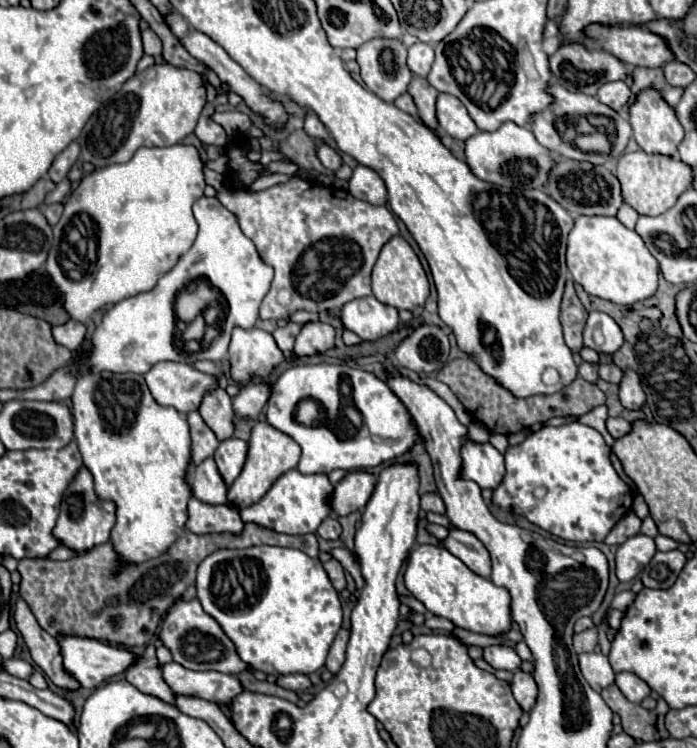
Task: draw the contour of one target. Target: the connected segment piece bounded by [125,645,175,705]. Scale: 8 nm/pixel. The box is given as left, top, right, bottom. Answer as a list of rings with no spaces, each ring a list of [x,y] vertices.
[[[147,645],[143,657],[125,673],[125,679],[137,687],[141,693],[153,695],[169,705],[175,705],[175,695],[171,693],[169,685],[163,681],[159,671],[159,661],[155,657],[155,647]]]

